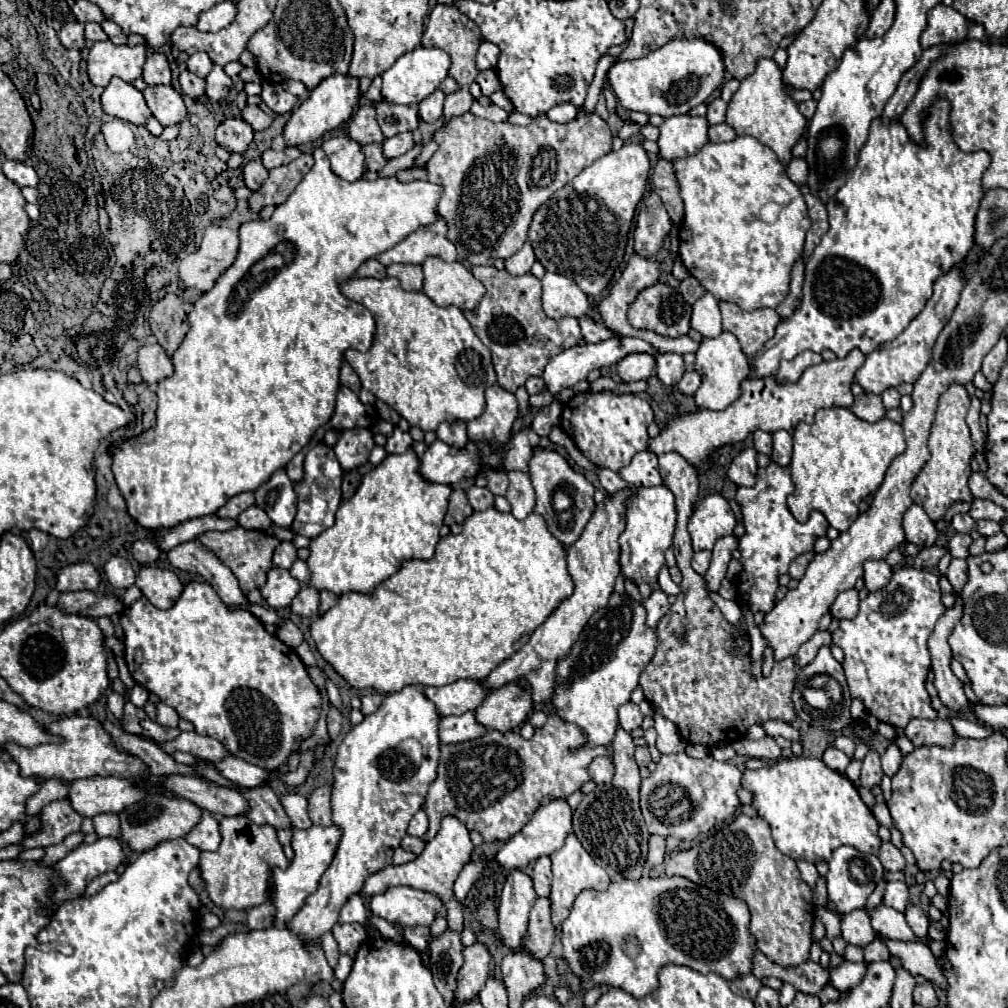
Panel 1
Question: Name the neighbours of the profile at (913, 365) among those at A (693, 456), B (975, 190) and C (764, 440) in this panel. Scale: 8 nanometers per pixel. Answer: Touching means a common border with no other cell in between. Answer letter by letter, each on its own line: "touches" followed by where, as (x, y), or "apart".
A: touches (858, 368)
B: touches (918, 314)
C: apart

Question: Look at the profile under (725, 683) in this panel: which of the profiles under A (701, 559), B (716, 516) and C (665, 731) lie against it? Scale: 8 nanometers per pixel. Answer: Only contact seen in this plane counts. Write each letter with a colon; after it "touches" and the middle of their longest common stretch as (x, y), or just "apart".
A: touches (692, 567)
B: touches (687, 527)
C: touches (674, 725)

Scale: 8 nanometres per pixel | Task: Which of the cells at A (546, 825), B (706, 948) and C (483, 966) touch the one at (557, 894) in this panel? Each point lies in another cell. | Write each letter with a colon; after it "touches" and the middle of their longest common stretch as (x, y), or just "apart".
A: touches (563, 845)
B: touches (576, 898)
C: apart

